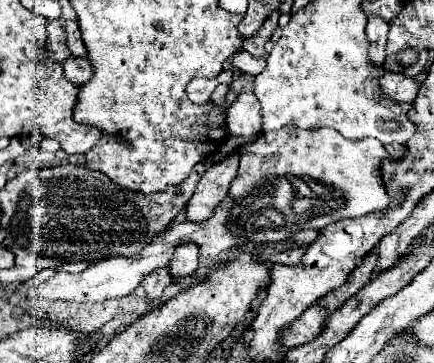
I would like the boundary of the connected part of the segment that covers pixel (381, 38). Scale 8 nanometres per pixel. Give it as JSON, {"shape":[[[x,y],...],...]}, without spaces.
{"shape":[[[371,16],[367,22],[367,38],[369,38],[369,62],[375,68],[381,68],[385,62],[387,48],[387,32],[389,24],[377,16]]]}

